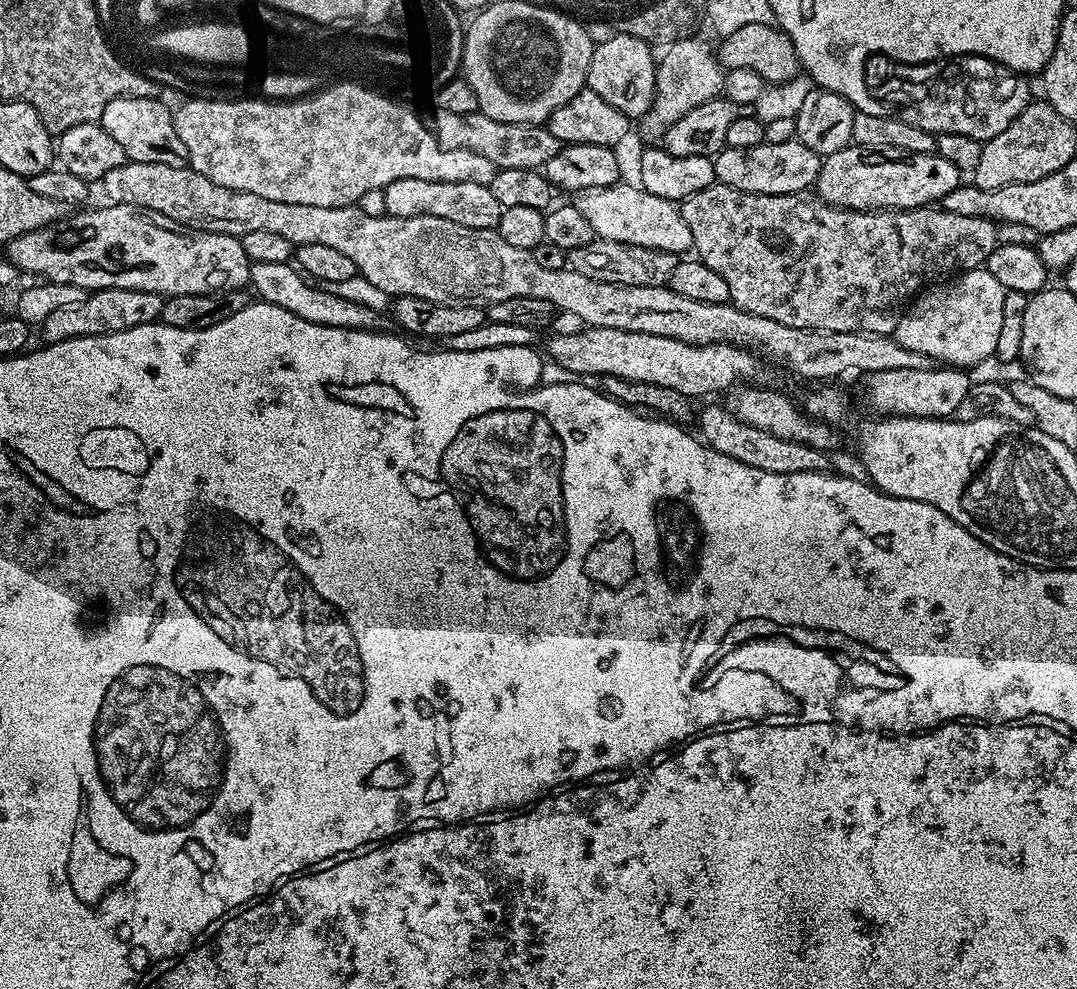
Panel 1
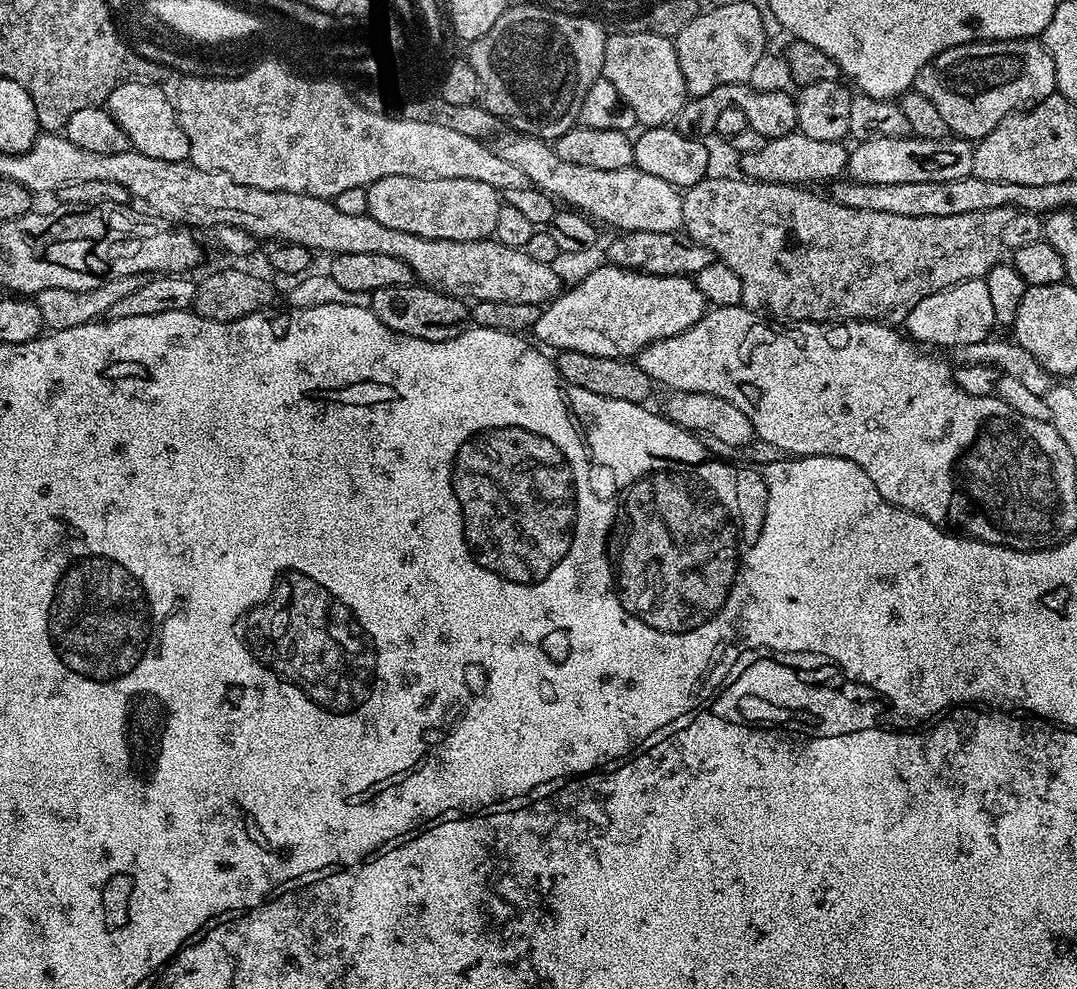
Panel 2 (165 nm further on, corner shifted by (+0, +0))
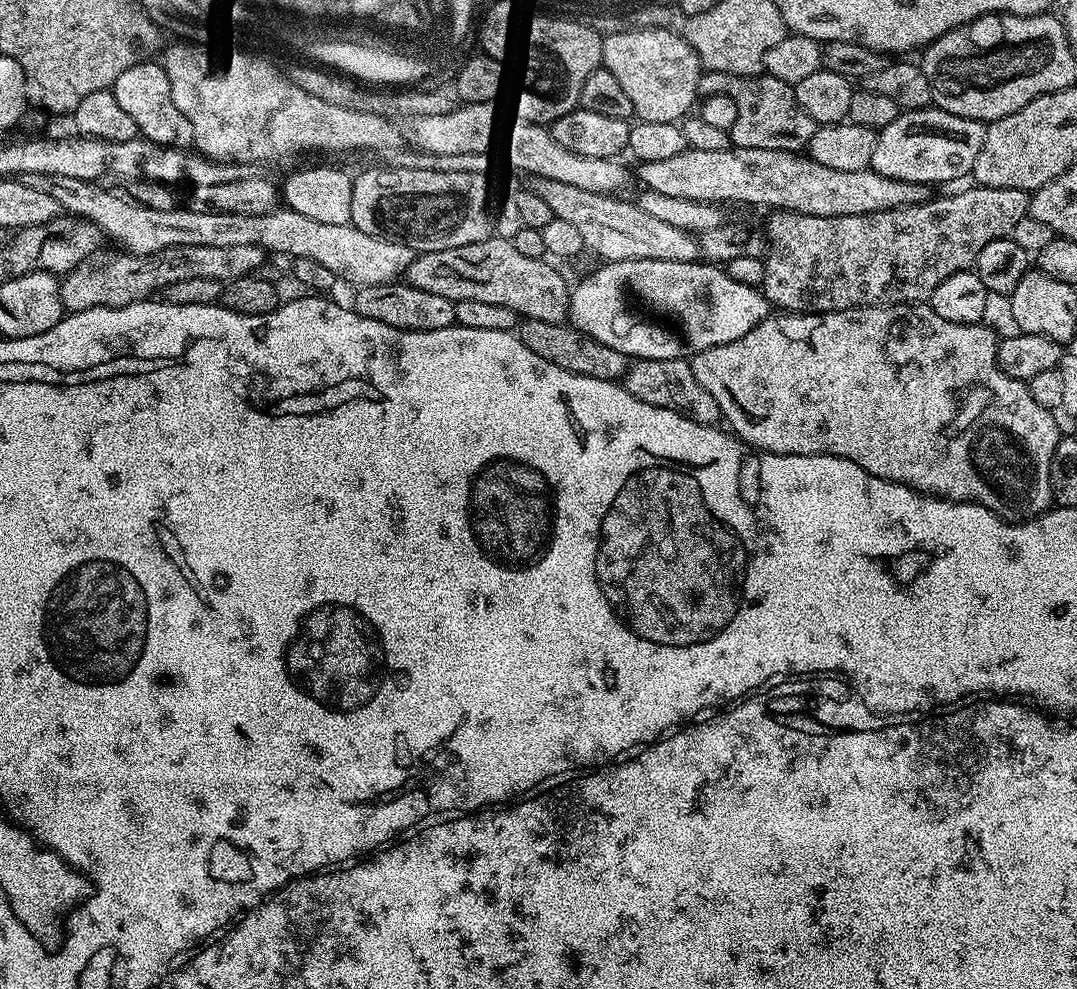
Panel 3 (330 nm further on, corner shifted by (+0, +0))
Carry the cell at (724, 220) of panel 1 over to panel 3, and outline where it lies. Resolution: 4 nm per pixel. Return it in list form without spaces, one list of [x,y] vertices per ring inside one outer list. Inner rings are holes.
[[[971,187],[953,196],[930,198],[925,204],[874,214],[818,218],[797,212],[773,211],[768,220],[768,256],[763,257],[765,298],[773,309],[788,314],[841,312],[847,308],[931,301],[934,290],[938,290],[950,274],[967,272],[975,265],[978,250],[982,250],[986,242],[1011,237],[1014,226],[1028,215],[1030,196],[1027,192]]]

